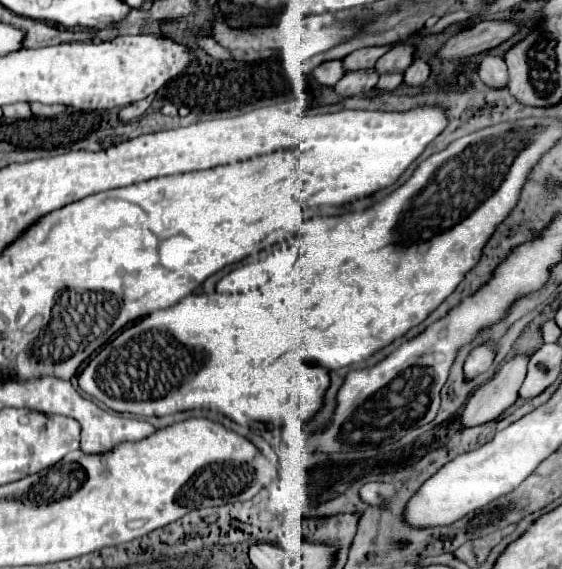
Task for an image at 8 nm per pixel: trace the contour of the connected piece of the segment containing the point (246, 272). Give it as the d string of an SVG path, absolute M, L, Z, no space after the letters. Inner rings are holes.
M258 262L254 264L244 264L230 274L226 274L218 284L216 292L218 294L232 294L232 292L246 292L250 288L256 288L258 284L264 282L264 270L260 268Z

